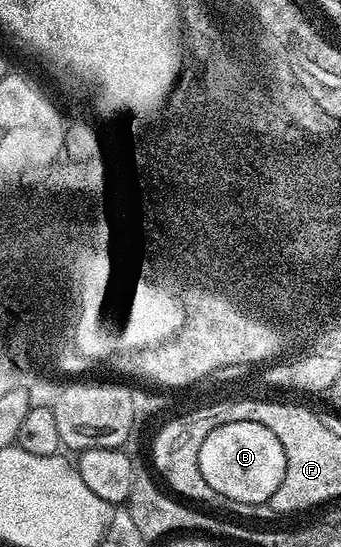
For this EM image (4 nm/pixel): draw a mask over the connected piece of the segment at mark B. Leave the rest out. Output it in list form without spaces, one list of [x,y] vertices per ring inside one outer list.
[[[259,422],[219,424],[199,446],[199,474],[203,474],[210,493],[218,492],[225,500],[268,505],[275,490],[279,490],[279,482],[283,482],[283,474],[287,474],[285,444]]]

